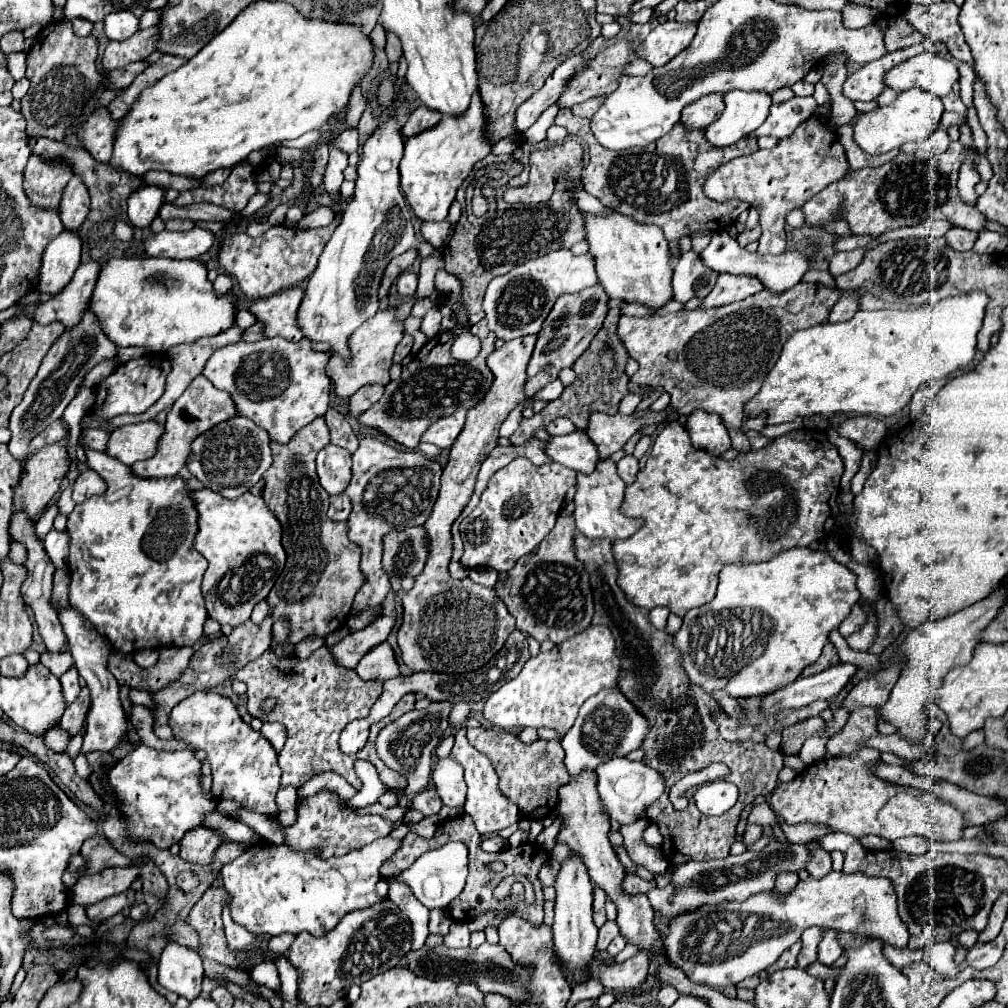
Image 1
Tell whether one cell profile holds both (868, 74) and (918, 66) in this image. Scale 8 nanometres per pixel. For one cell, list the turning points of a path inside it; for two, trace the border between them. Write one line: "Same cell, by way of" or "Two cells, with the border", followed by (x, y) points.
Two cells, with the border (888, 88), (884, 82), (885, 73), (888, 73), (889, 69), (892, 69), (895, 65), (900, 65), (903, 61), (924, 53), (928, 48)

